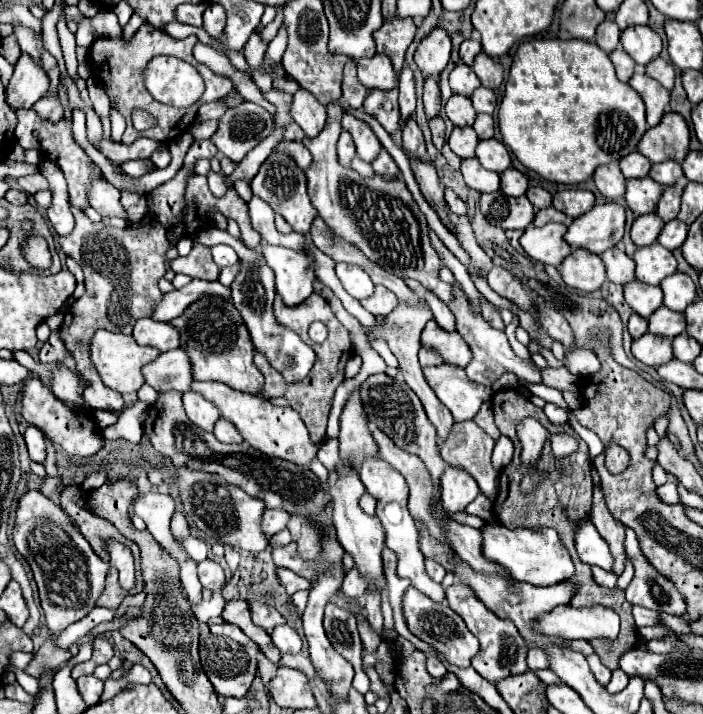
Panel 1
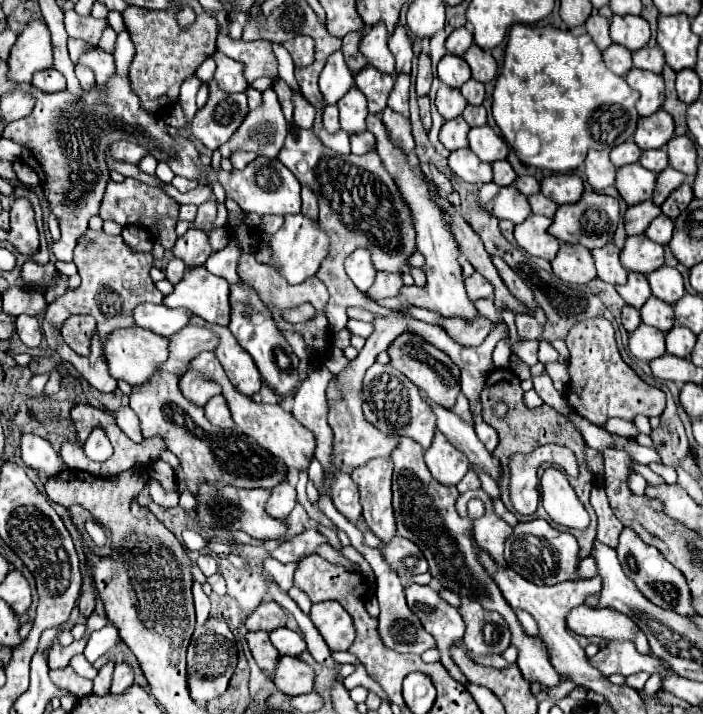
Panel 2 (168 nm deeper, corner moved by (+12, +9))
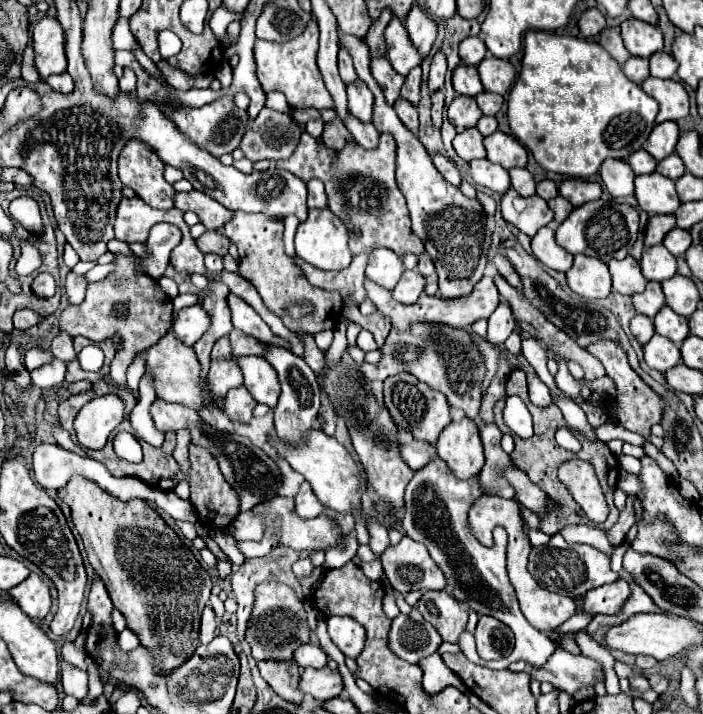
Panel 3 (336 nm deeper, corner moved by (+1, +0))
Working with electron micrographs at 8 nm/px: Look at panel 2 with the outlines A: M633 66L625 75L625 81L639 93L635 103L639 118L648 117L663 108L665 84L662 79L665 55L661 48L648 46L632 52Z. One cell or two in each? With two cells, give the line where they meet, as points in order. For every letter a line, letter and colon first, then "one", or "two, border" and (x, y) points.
A: two, border (633, 66), (647, 70), (660, 74)

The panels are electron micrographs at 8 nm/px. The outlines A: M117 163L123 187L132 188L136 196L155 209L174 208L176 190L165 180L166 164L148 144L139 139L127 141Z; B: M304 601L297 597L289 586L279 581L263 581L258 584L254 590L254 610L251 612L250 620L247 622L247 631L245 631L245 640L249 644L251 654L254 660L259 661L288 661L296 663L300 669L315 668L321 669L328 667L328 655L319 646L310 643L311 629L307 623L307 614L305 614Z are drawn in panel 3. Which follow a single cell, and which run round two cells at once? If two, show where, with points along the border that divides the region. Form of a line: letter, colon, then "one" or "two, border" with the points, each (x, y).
A: one
B: two, border (309, 643), (302, 643), (293, 652), (295, 662)

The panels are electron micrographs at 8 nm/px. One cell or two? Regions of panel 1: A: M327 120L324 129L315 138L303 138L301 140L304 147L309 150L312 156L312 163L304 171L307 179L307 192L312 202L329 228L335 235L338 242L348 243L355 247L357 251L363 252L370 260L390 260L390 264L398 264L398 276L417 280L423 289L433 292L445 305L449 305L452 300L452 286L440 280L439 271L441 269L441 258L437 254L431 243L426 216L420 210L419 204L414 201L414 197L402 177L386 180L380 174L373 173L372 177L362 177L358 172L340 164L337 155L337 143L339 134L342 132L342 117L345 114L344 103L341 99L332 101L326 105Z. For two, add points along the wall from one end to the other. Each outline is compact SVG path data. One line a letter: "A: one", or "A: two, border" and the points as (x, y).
A: one

